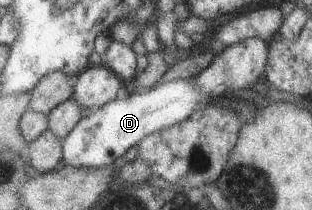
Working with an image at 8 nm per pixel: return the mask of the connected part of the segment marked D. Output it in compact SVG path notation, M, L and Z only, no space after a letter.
M256 37L230 45L221 54L215 54L213 62L195 77L174 79L160 83L155 89L135 91L126 100L115 100L99 108L79 122L75 131L64 140L65 163L78 168L112 166L147 136L185 121L199 112L203 105L231 98L231 92L251 88L251 84L263 80L268 60L268 44L269 42Z

